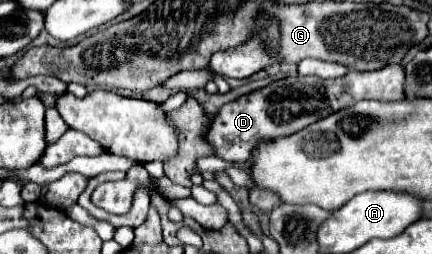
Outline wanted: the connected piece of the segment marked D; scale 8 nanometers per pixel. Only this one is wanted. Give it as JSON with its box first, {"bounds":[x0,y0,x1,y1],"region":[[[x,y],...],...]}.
{"bounds":[208,65,404,163],"region":[[[386,65],[378,71],[348,71],[344,77],[338,79],[320,79],[320,77],[286,77],[274,81],[258,91],[240,95],[238,99],[222,105],[218,113],[210,121],[208,129],[208,143],[214,149],[214,155],[230,161],[230,163],[244,163],[250,159],[250,151],[254,143],[262,137],[286,137],[292,135],[330,113],[346,109],[362,99],[374,101],[400,101],[402,99],[402,79],[404,67],[402,65]]]}

